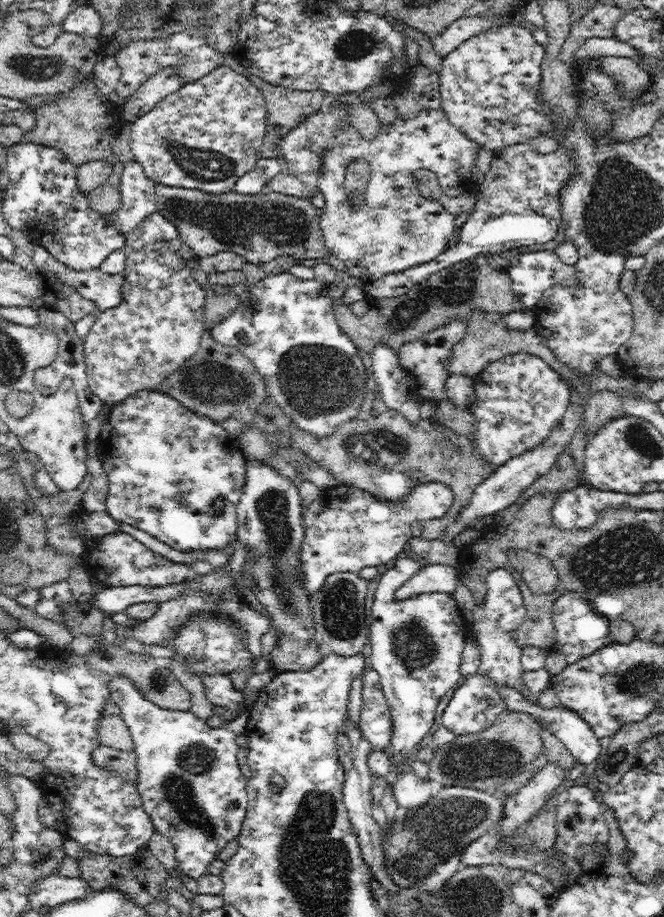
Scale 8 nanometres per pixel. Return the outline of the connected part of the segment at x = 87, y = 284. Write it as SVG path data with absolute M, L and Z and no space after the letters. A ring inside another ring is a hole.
M40 245L34 246L32 262L40 272L48 270L58 279L72 285L84 299L94 302L100 312L118 307L122 303L123 294L120 292L120 286L124 284L123 273L106 274L100 267L76 271L58 262Z

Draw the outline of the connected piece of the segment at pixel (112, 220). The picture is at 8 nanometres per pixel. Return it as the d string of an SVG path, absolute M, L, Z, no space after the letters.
M134 160L125 163L121 174L121 203L110 214L105 215L110 226L115 226L118 232L126 235L134 230L138 224L142 224L150 214L157 210L155 205L155 182L146 176L143 166Z

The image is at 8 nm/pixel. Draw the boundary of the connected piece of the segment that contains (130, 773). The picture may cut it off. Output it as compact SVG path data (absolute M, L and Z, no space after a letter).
M101 744L96 750L92 750L92 759L94 759L94 763L98 767L110 769L117 776L122 776L126 779L127 782L138 784L135 751L118 750Z

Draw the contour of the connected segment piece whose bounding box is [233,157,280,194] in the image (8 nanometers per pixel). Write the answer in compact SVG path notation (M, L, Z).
M260 157L254 168L236 181L233 190L240 194L258 194L268 191L266 184L278 172L280 172L280 165L277 158Z

